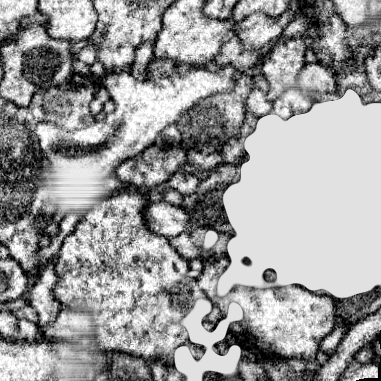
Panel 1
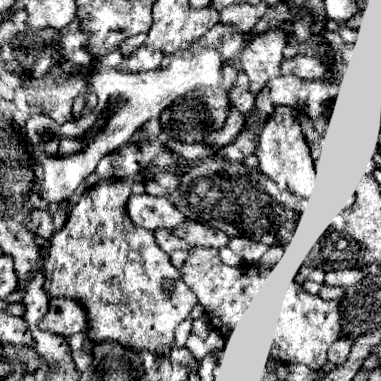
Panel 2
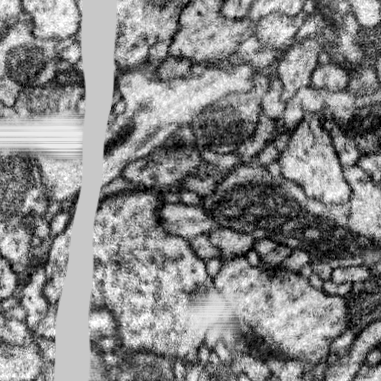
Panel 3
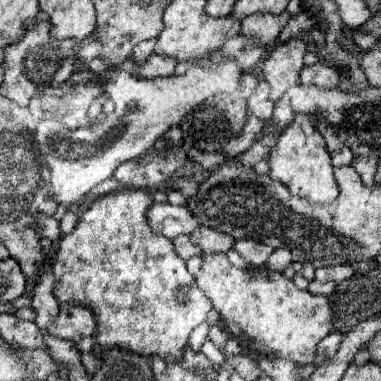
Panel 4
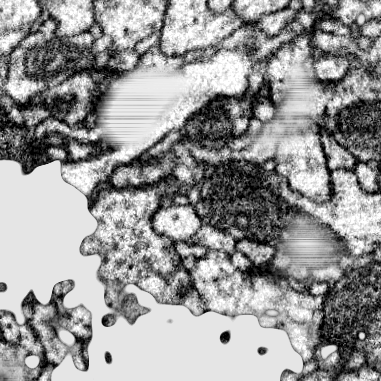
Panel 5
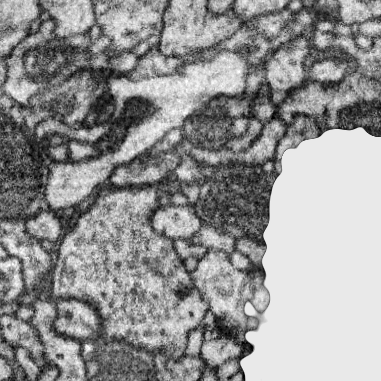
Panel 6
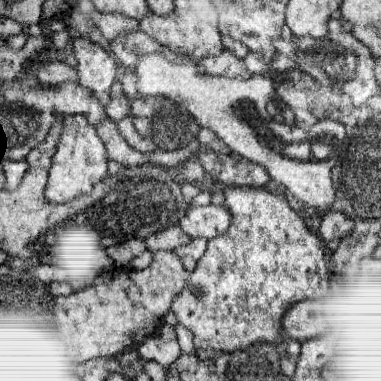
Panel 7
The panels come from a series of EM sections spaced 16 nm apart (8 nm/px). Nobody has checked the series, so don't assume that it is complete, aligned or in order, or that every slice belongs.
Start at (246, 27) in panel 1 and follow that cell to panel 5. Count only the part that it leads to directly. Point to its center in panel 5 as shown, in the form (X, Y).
(272, 24)

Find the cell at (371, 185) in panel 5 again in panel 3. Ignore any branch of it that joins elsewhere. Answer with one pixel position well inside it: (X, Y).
(374, 166)

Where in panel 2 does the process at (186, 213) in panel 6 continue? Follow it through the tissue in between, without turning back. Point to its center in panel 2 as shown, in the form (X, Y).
(148, 211)

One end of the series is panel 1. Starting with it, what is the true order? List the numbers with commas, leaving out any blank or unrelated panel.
1, 3, 4, 2, 7, 6, 5

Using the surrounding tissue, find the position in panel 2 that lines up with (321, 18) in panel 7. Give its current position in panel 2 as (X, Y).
(34, 8)

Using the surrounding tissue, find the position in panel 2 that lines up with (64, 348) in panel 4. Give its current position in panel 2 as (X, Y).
(53, 343)

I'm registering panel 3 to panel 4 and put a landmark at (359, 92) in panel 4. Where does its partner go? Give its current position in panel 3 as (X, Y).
(368, 92)

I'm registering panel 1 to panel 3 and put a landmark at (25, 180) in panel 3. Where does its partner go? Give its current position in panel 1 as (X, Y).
(35, 180)

